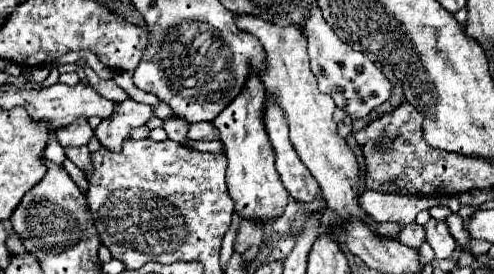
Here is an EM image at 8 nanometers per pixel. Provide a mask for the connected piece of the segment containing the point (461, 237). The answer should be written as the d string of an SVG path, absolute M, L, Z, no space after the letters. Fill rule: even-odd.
M451 213L451 215L445 219L445 223L447 223L449 233L451 233L451 235L455 237L455 241L461 245L461 249L463 249L463 251L469 251L471 237L469 237L467 229L463 227L463 219L461 219L457 213Z

